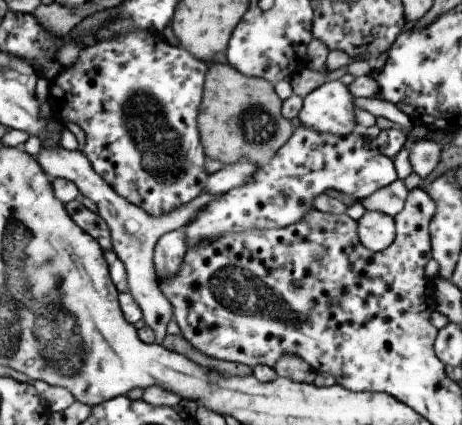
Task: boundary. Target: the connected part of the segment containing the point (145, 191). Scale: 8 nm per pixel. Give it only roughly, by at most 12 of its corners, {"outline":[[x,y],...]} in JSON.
{"outline":[[162,32],[49,82],[95,172],[153,216],[204,191],[208,64]]}

